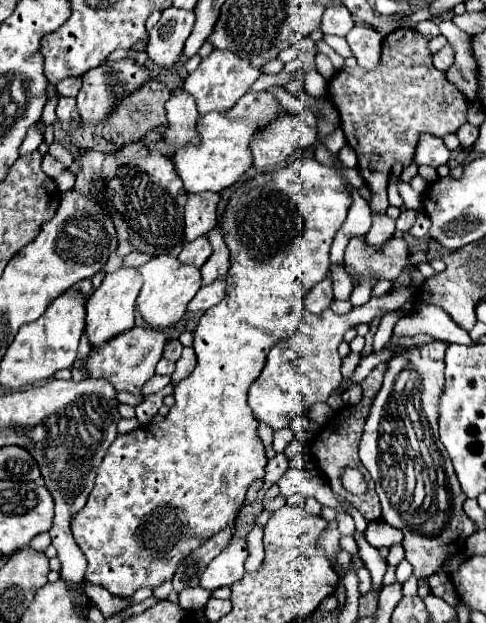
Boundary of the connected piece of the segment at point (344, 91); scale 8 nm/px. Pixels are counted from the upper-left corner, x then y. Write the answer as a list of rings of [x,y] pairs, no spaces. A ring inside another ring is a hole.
[[[399,27],[383,39],[381,61],[373,71],[343,67],[329,81],[329,97],[341,115],[347,145],[357,153],[359,173],[371,189],[369,205],[377,213],[385,213],[389,207],[387,183],[393,165],[397,161],[403,167],[411,165],[421,135],[455,133],[467,123],[469,113],[467,97],[447,79],[445,71],[433,65],[429,39],[407,27]]]

